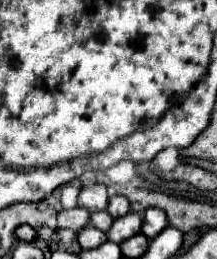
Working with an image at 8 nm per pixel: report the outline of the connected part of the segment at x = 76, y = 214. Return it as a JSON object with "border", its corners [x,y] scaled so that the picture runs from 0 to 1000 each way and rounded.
{"border":[[[327,803],[327,811],[281,811],[263,826],[263,873],[272,880],[327,880],[364,896],[410,865],[410,811],[392,803]]]}

